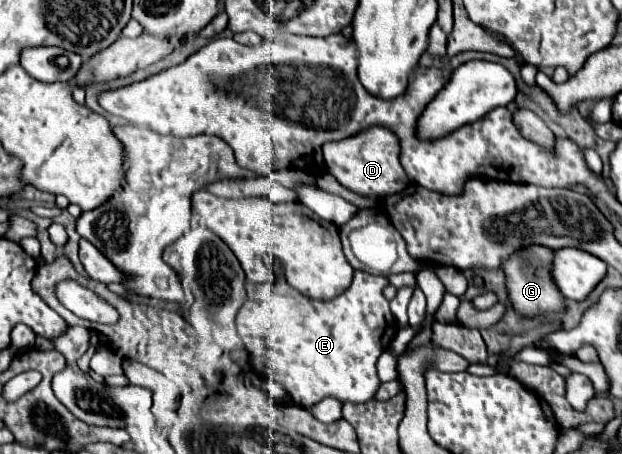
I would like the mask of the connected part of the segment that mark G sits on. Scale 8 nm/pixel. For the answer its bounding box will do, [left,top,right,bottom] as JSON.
[503,247,565,317]

